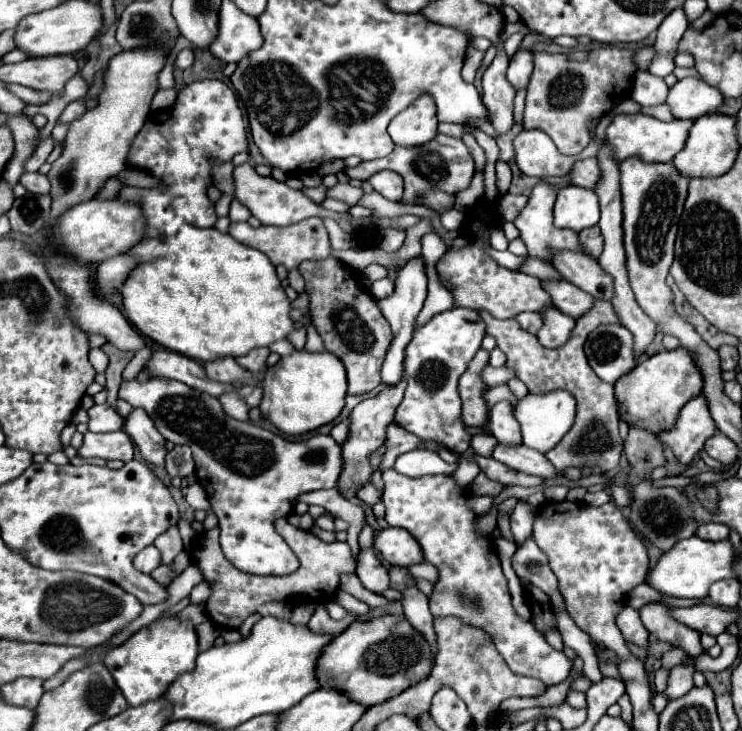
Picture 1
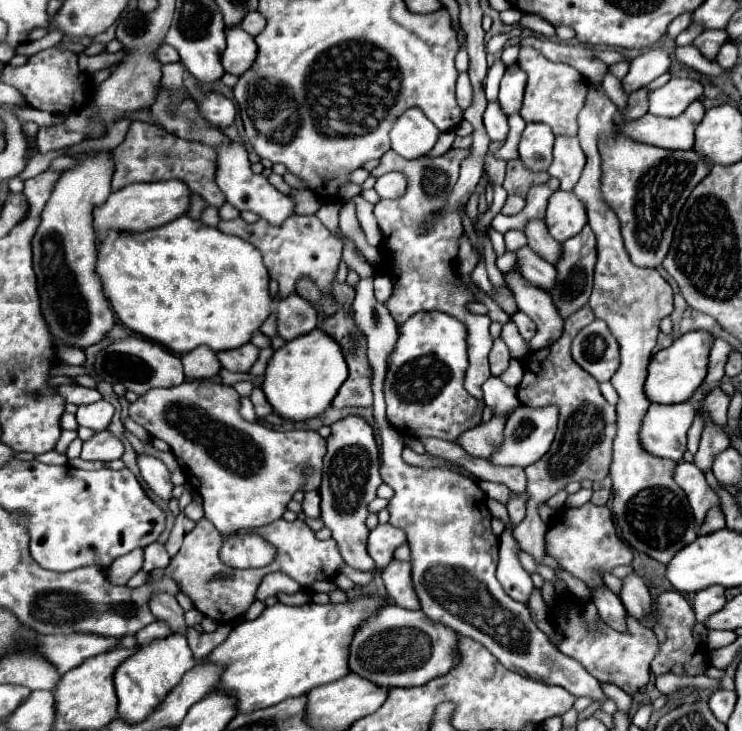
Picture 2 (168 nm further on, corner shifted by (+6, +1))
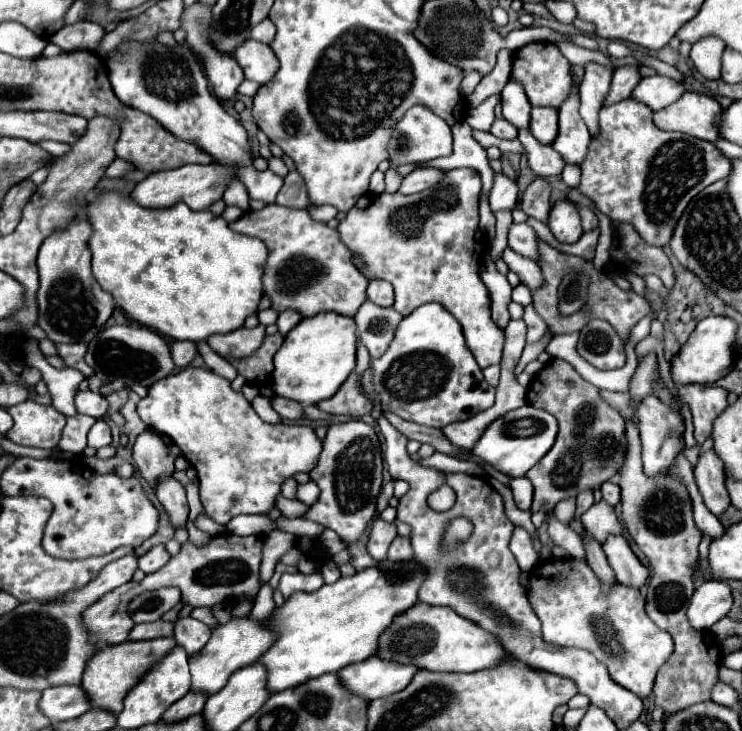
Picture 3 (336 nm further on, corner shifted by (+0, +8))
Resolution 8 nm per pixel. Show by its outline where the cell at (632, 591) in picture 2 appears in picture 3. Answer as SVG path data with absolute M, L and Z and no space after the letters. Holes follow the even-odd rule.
M610 536L602 548L608 556L610 566L616 572L618 584L624 584L628 588L638 588L638 590L646 584L650 572L632 552L624 536Z

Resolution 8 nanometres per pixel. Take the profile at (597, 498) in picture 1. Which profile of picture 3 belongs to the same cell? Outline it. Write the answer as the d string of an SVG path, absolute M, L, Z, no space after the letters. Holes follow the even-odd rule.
M604 482L604 484L602 484L602 498L604 498L608 504L616 506L616 504L620 502L620 486L614 484L614 482Z

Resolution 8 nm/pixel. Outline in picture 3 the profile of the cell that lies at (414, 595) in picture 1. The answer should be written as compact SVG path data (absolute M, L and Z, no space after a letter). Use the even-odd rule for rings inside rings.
M398 536L398 538L392 542L390 550L388 550L388 560L390 560L390 562L410 562L412 558L414 558L414 554L412 554L410 540Z

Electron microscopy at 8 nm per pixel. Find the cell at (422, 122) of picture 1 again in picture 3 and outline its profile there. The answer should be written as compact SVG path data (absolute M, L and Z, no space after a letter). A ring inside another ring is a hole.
M412 106L404 118L396 124L390 146L390 164L398 166L398 164L412 164L412 162L426 162L432 158L440 158L440 156L448 156L452 152L452 132L450 126L444 124L444 120L440 116L436 116L434 112L430 112L428 106Z

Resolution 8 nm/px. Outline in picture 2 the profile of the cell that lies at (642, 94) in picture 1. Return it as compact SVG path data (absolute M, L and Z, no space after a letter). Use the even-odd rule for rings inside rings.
M638 89L630 93L628 105L614 117L614 133L600 137L602 155L602 199L618 215L622 223L624 245L630 259L636 265L658 267L666 257L672 233L678 223L678 213L686 203L694 187L710 173L710 165L694 151L670 151L646 143L638 143L618 129L618 123L626 123L646 115L648 91Z

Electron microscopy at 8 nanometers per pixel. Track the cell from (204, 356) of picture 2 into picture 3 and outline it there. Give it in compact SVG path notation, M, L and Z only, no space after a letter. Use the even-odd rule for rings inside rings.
M170 342L170 348L172 348L172 358L174 358L174 364L178 368L186 368L190 366L190 362L198 356L198 346L194 342Z

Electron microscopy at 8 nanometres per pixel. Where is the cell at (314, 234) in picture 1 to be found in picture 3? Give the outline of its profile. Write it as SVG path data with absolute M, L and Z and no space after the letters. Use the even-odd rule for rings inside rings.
M268 204L262 210L248 210L230 222L230 228L260 238L268 246L264 294L270 296L274 310L294 308L304 316L316 316L320 312L354 316L358 312L366 298L368 280L364 280L364 274L352 264L352 252L342 244L338 230L314 220L308 210Z

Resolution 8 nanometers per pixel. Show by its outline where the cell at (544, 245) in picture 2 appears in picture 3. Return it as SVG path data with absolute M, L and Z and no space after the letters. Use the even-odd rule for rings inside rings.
M536 178L524 192L522 196L522 210L528 214L528 216L534 216L536 220L548 224L548 218L550 218L550 186L544 178Z

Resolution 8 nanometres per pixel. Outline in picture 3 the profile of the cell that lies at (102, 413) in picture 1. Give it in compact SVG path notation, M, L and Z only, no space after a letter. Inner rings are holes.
M86 390L86 392L78 392L76 394L76 410L80 414L86 414L86 416L92 416L92 418L104 418L106 412L108 412L108 400L92 390Z

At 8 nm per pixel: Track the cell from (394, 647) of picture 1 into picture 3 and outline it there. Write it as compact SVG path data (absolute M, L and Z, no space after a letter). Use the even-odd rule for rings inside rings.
M418 602L396 616L392 624L380 634L374 656L430 672L476 672L500 664L506 652L502 650L496 636L486 634L480 626L458 616L452 608L438 608Z

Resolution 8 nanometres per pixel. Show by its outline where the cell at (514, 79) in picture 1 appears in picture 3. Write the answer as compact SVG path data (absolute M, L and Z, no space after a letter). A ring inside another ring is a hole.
M510 78L504 86L504 90L500 92L500 96L502 96L502 116L508 122L512 122L516 128L528 128L532 106L526 98L522 84L518 80Z

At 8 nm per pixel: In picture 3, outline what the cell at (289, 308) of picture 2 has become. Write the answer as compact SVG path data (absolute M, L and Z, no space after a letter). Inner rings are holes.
M284 310L284 312L280 312L280 316L278 316L278 332L282 334L282 336L286 336L300 320L302 320L304 316L298 312L298 310Z

